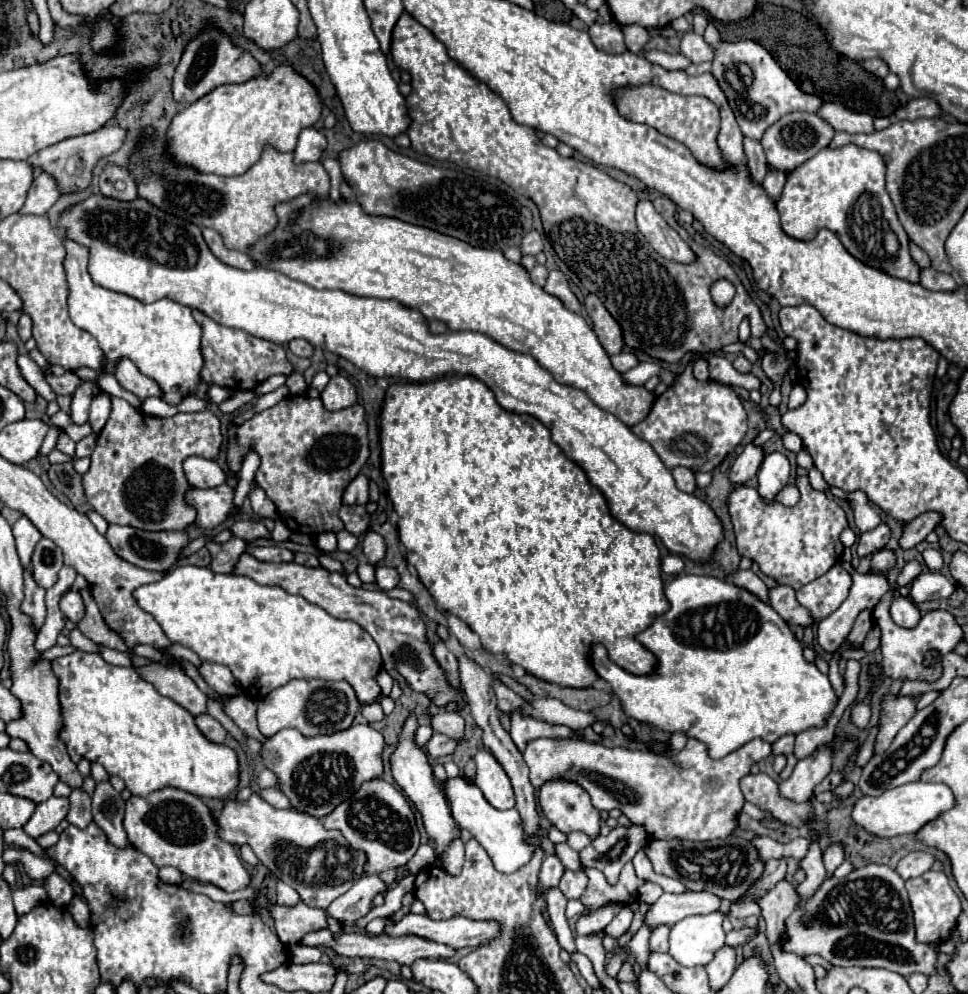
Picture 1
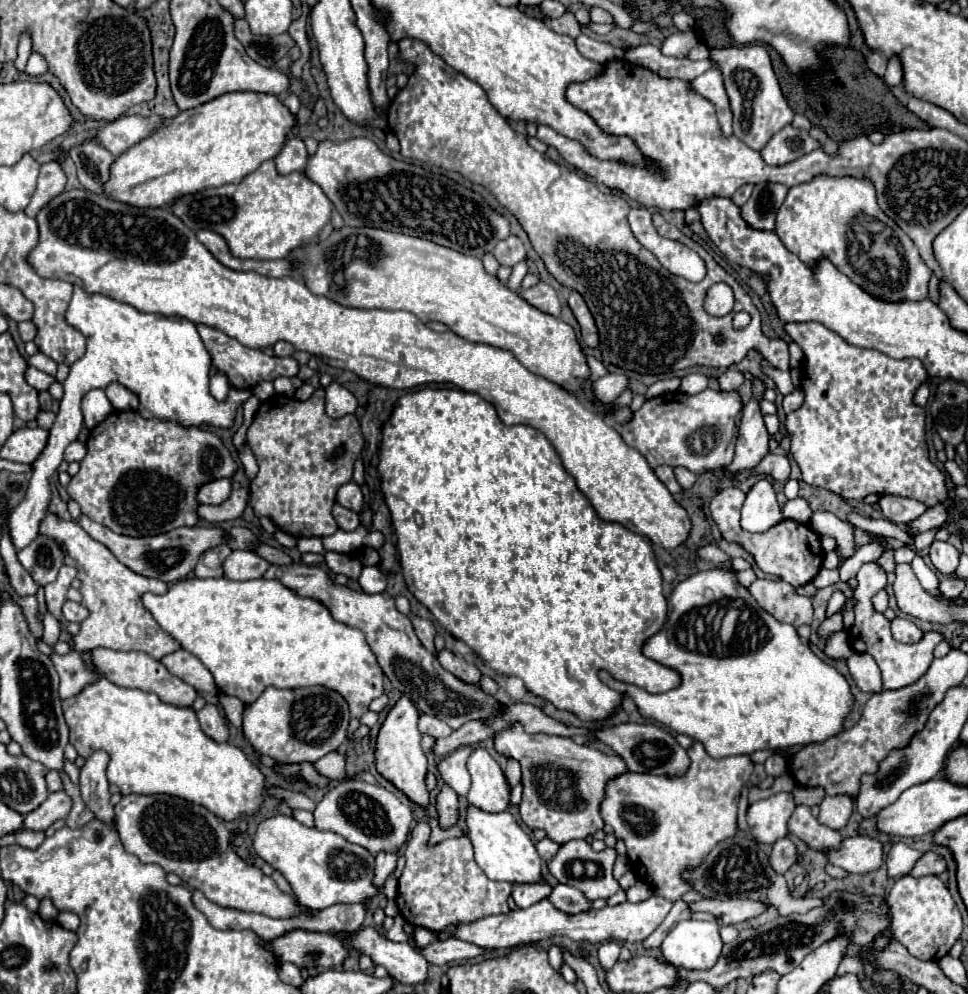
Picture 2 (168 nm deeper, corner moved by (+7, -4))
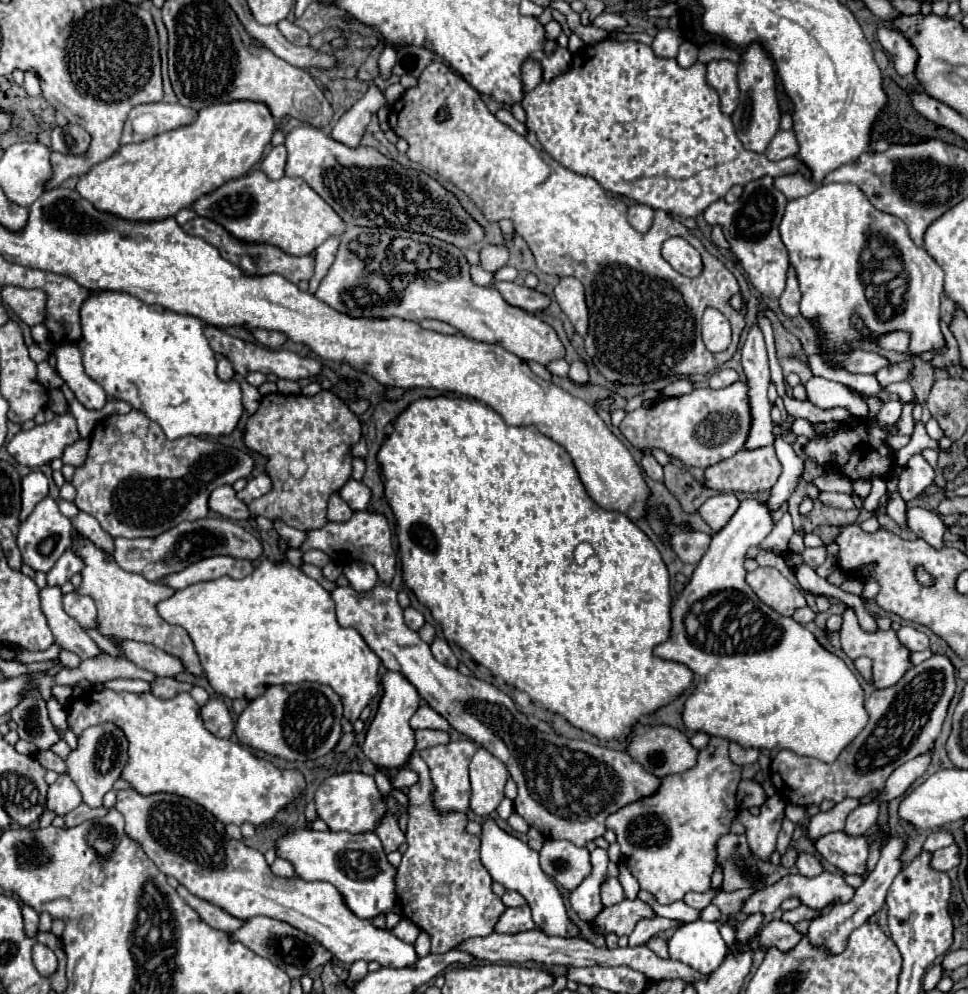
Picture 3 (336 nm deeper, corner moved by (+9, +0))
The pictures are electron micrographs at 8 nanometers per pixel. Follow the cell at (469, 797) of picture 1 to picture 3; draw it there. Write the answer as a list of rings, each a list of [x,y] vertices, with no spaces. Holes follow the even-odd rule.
[[[486,818],[482,822],[482,834],[480,834],[480,860],[484,864],[484,868],[490,872],[494,882],[500,882],[506,890],[516,890],[520,892],[530,908],[532,908],[532,918],[538,924],[538,928],[550,936],[566,936],[566,938],[574,938],[580,936],[580,930],[576,924],[570,922],[564,902],[560,898],[558,888],[554,886],[554,882],[542,872],[540,862],[538,862],[538,852],[532,850],[526,842],[518,840],[516,836],[504,832],[494,818]]]

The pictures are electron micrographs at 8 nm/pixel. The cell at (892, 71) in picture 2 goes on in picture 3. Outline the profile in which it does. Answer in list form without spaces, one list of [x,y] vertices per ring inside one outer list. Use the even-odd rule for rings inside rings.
[[[888,28],[882,36],[882,46],[884,50],[892,56],[894,60],[894,70],[900,74],[900,76],[906,76],[906,74],[912,74],[914,68],[916,68],[916,60],[918,60],[918,54],[914,50],[914,46],[896,30]]]

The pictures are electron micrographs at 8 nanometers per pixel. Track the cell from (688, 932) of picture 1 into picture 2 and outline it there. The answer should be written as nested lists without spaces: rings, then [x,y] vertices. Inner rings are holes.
[[[682,920],[662,942],[664,958],[674,966],[708,970],[722,952],[716,922]]]

